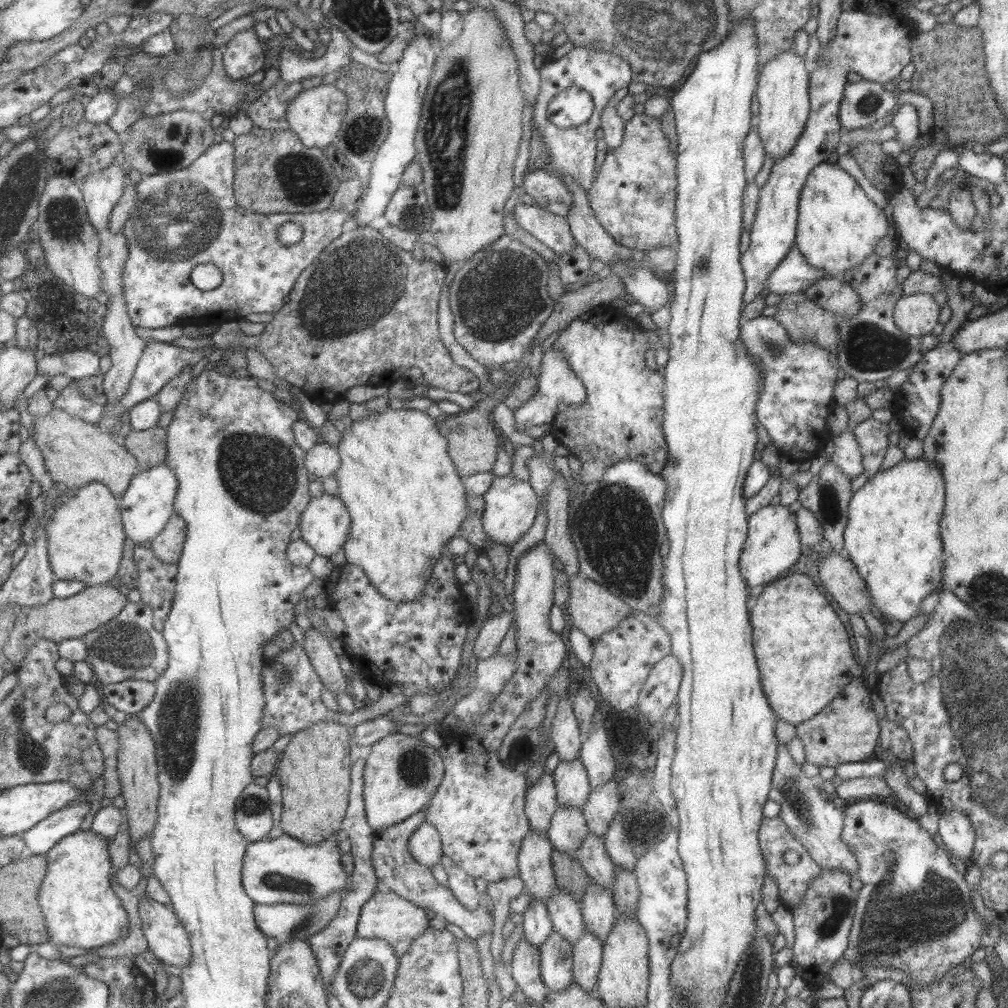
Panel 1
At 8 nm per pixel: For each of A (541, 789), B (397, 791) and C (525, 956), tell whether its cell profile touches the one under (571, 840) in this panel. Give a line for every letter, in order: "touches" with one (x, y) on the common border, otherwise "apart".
A: touches (550, 819)
B: apart
C: apart

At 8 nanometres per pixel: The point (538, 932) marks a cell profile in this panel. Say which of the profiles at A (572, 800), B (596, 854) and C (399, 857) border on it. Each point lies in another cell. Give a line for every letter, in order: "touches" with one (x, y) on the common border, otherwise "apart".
A: apart
B: apart
C: apart

